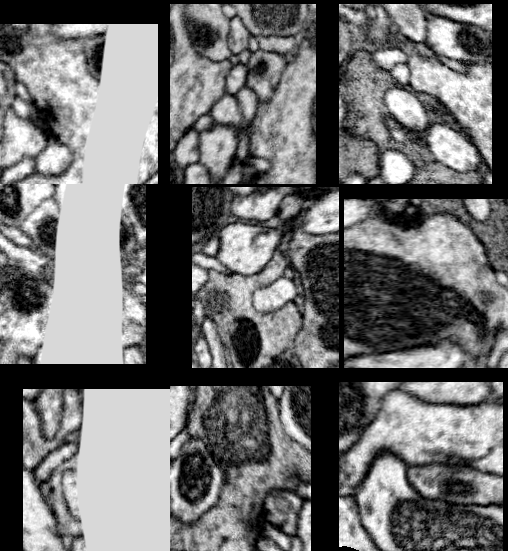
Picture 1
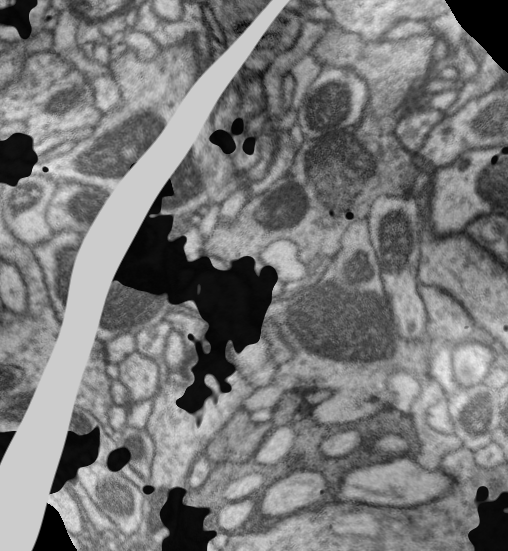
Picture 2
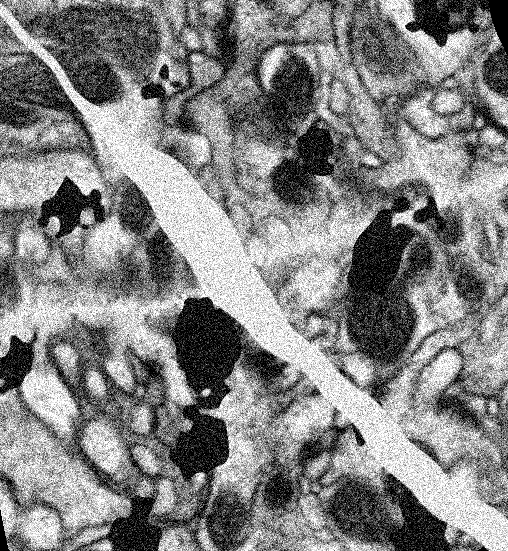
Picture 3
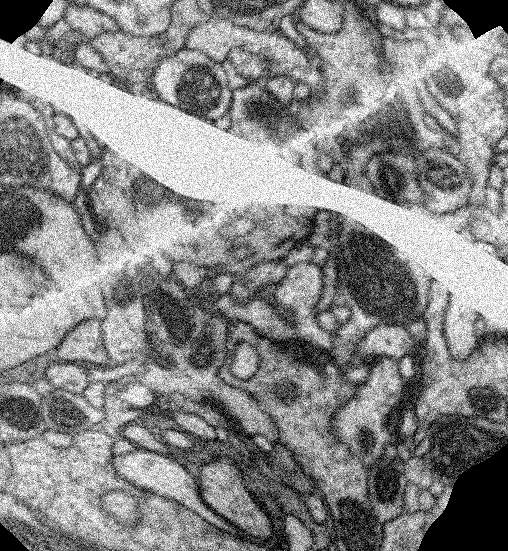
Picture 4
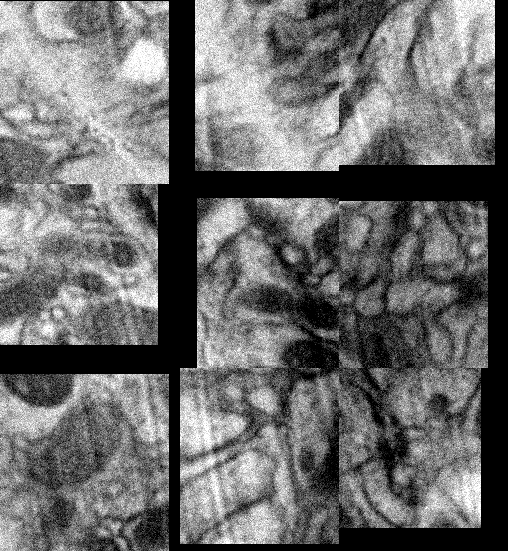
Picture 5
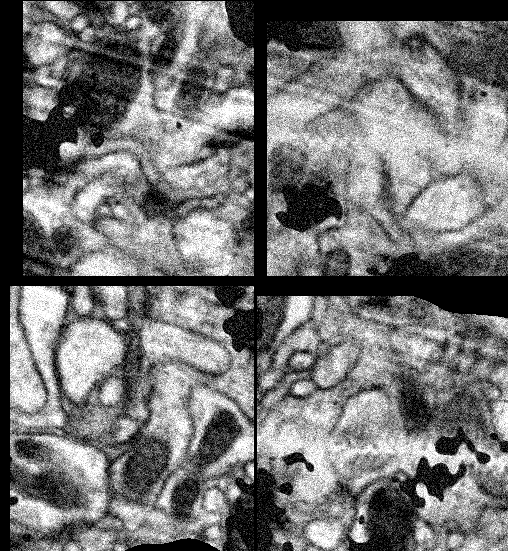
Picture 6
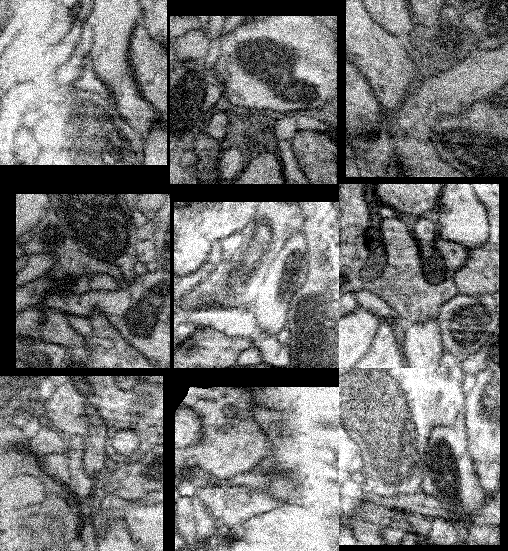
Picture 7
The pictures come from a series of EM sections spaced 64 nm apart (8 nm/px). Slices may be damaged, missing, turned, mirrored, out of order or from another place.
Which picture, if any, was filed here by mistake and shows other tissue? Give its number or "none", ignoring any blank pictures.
none

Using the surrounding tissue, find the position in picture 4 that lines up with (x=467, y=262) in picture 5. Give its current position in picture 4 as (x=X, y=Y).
(x=312, y=322)

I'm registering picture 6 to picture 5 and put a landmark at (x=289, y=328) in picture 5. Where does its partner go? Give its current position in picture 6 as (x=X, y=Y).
(x=183, y=453)

